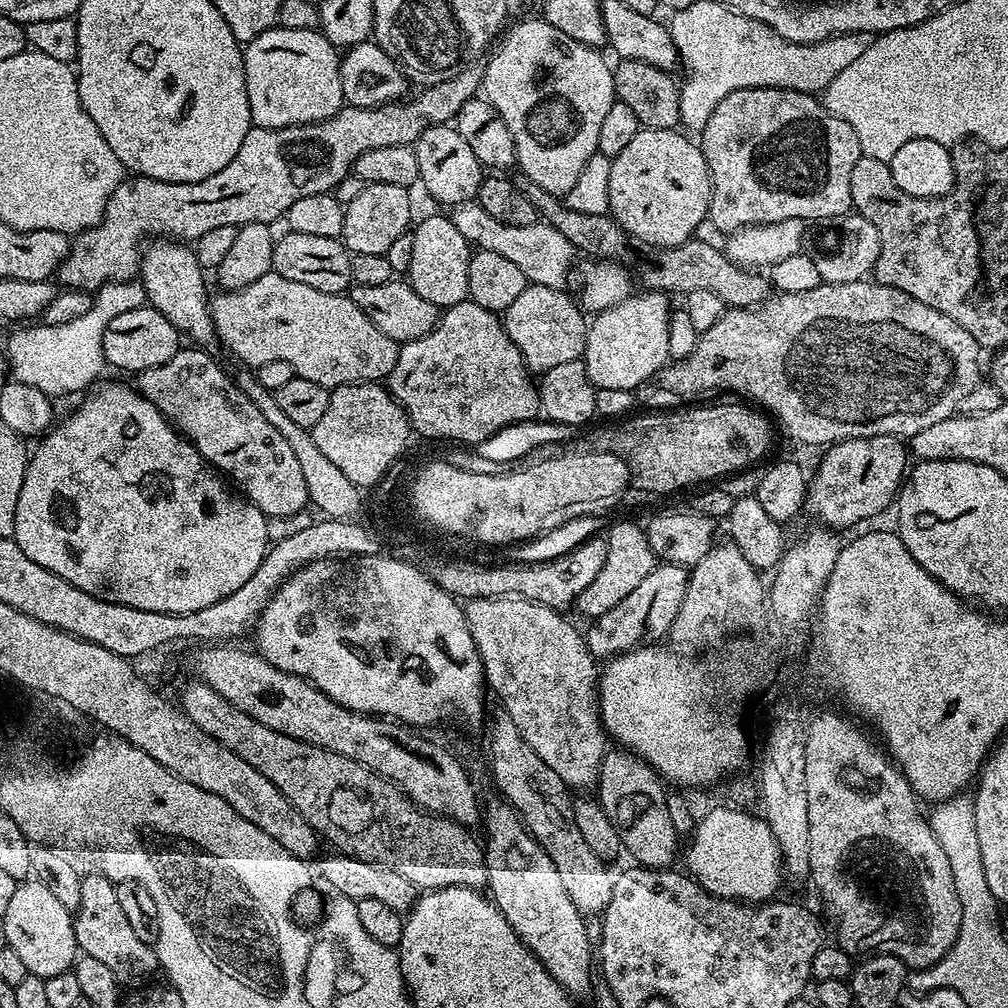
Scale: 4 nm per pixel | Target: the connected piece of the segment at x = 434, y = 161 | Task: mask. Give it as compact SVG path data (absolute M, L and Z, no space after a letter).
M431 124L414 145L418 166L420 167L419 183L440 204L455 206L473 203L480 195L482 165L474 158L474 150L466 143L466 138L458 134L451 124Z

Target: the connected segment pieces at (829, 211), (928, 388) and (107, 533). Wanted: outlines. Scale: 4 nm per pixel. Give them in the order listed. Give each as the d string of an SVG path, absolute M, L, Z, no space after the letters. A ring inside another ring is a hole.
M743 88L718 102L714 114L699 133L698 143L712 175L712 201L708 219L718 230L733 234L743 228L782 222L783 219L828 220L853 211L850 174L862 155L858 134L825 110L815 95L789 88Z
M872 278L846 282L845 284L820 284L810 290L800 293L780 292L772 294L763 303L756 307L738 308L729 307L710 326L710 330L699 333L696 345L689 356L677 359L660 369L658 381L672 396L688 396L691 392L716 392L721 388L724 392L737 392L737 397L747 398L755 402L765 413L777 416L784 423L784 432L792 440L800 444L824 444L831 446L838 440L848 438L862 438L863 436L895 436L897 438L911 438L918 434L918 430L926 430L926 426L934 426L934 422L942 422L957 411L956 408L976 388L980 380L980 355L982 349L977 344L970 330L962 330L954 318L946 318L938 310L926 306L926 302L918 302L910 294L882 284Z
M120 380L102 383L97 383L94 388L96 393L86 397L61 424L59 421L43 433L38 440L40 445L33 452L31 449L22 478L22 490L18 494L18 510L14 514L11 537L22 550L22 554L26 554L26 558L38 562L38 566L46 566L46 570L66 578L66 582L78 586L78 590L86 590L100 600L108 600L111 604L125 604L147 612L169 612L171 616L206 610L206 606L214 606L214 602L246 586L254 570L262 566L264 555L270 547L267 536L269 517L259 508L255 508L243 495L233 491L222 479L221 473L204 460L200 451L172 427L172 423L157 410L156 404L147 400L131 383L123 384Z

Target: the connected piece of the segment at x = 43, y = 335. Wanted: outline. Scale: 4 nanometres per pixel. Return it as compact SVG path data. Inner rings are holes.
M138 278L126 280L108 280L98 288L93 295L90 310L86 310L79 318L60 324L45 324L43 322L28 324L19 328L8 340L8 368L11 377L30 386L36 386L44 393L59 398L64 394L74 394L86 386L91 387L99 379L98 374L106 368L104 358L104 338L106 327L110 322L129 310L143 307L147 303L145 287Z

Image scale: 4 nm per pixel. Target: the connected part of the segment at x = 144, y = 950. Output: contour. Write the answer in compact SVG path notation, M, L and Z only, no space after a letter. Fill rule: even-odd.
M85 875L82 879L82 902L74 914L77 949L85 956L98 958L98 962L114 970L121 982L140 980L157 971L160 959L156 956L155 947L134 935L130 922L126 922L126 914L122 914L122 906L118 906L116 884L105 876L91 875Z

